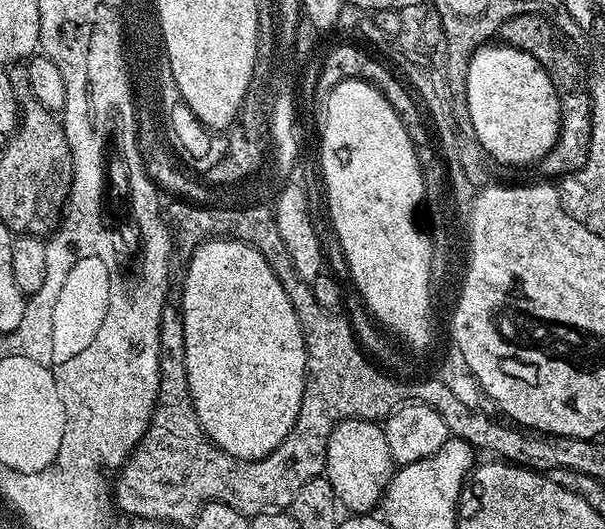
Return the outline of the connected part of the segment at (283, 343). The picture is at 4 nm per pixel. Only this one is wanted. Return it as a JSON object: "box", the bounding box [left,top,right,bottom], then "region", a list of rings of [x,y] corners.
{"box":[182,236,306,458],"region":[[[219,236],[209,242],[203,242],[193,251],[190,267],[186,270],[186,283],[182,286],[182,327],[184,328],[184,356],[186,357],[186,371],[188,372],[188,388],[192,396],[192,404],[196,416],[200,420],[202,430],[224,452],[237,458],[262,458],[272,453],[284,436],[296,424],[296,416],[300,412],[300,404],[306,387],[306,345],[300,328],[300,320],[292,308],[292,300],[288,300],[288,292],[284,292],[282,281],[274,274],[274,269],[260,256],[255,246],[230,236]]]}

